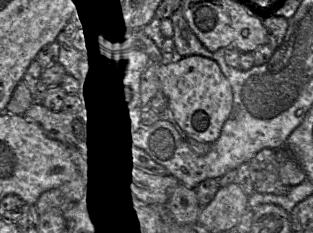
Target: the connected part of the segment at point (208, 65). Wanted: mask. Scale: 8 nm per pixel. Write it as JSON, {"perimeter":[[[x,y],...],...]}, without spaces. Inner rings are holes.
{"perimeter":[[[201,55],[165,57],[165,61],[153,63],[167,108],[181,129],[197,141],[215,142],[233,106],[231,84],[219,64]]]}

